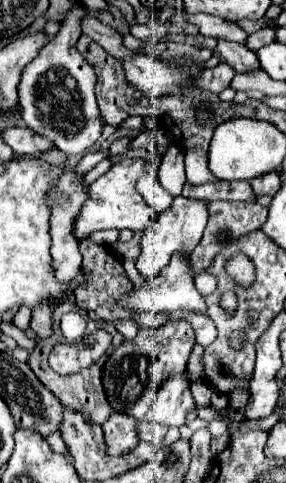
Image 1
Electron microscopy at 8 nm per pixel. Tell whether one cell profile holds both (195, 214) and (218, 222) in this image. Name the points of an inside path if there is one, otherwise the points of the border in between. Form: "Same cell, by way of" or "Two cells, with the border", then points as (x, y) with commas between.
Two cells, with the border (188, 259), (190, 253), (201, 241), (208, 222), (207, 201)

